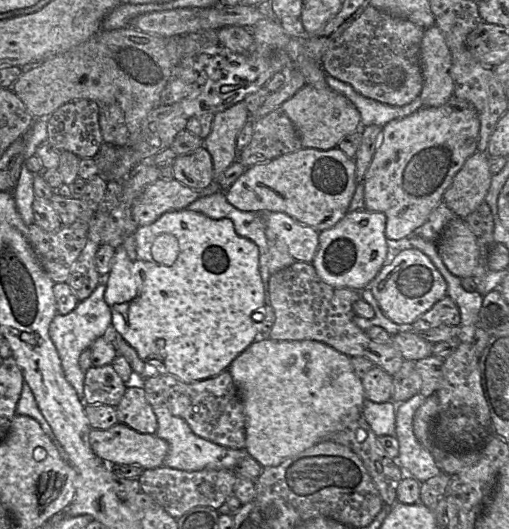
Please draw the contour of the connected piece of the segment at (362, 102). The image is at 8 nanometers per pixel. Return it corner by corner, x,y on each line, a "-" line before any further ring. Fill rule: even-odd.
326,74
325,80
328,86
347,97
360,113
360,125
362,128
369,125
383,127
394,119
403,118
423,107
422,101
418,96
412,102
404,106
391,106
374,99
364,97
352,86

